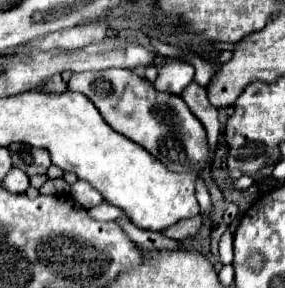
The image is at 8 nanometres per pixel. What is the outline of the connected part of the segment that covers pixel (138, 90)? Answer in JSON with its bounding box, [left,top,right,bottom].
[68,68,208,172]

